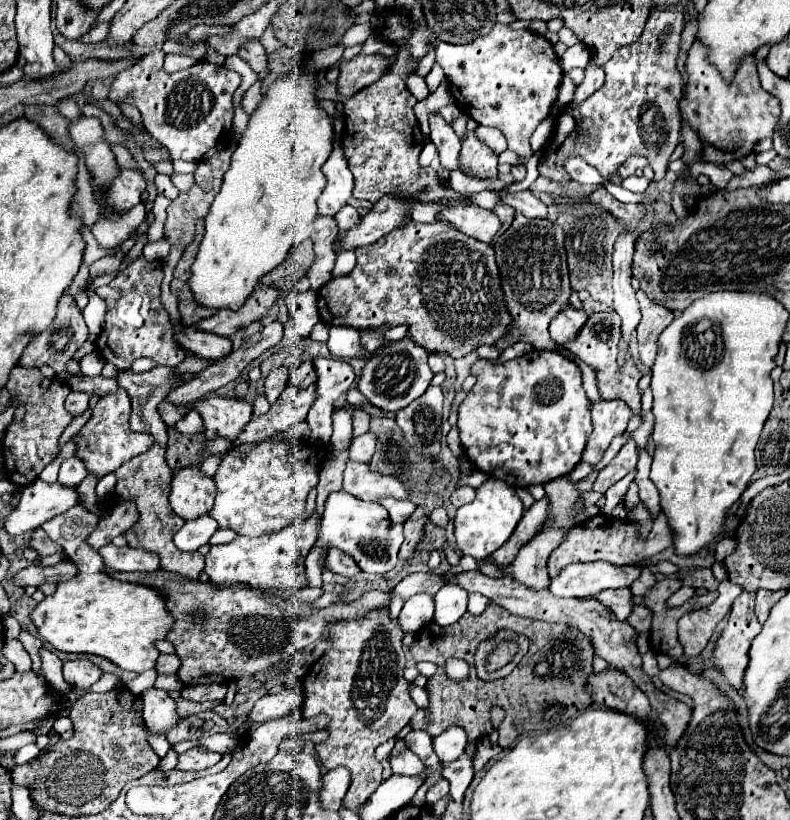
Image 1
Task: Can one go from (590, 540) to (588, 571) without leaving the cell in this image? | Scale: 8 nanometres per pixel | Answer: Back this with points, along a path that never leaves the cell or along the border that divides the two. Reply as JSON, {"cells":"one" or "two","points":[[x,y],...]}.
{"cells":"two","points":[[550,579],[557,577],[558,573],[561,573],[561,570],[569,564],[579,562],[602,560],[616,565],[637,564]]}

